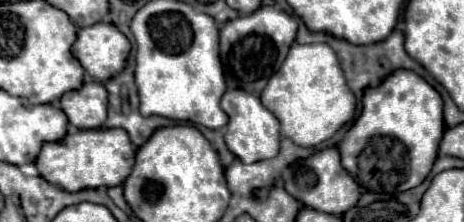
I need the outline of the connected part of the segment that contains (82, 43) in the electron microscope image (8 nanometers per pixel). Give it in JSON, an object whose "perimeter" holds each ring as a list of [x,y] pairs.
{"perimeter":[[[104,22],[80,28],[72,46],[78,62],[96,82],[106,82],[114,74],[122,72],[130,50],[130,40],[114,24]]]}

